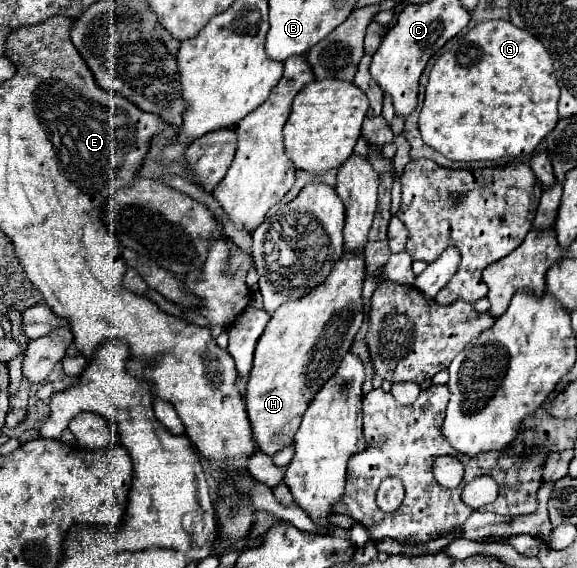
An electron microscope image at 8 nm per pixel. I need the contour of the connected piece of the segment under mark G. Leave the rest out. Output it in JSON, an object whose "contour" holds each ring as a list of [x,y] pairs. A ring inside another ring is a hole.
{"contour":[[[487,20],[467,32],[461,48],[437,58],[419,114],[419,132],[427,146],[451,160],[525,156],[555,128],[559,92],[543,44],[511,22]]]}

